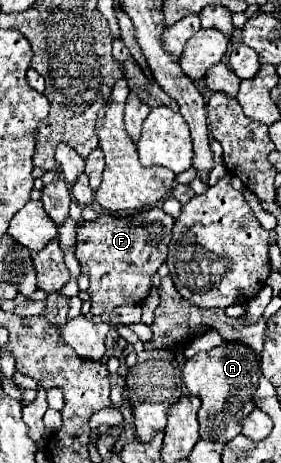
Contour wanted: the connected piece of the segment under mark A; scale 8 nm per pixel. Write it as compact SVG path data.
M224 342L216 350L200 352L186 360L184 364L184 382L190 394L202 400L198 410L200 438L204 440L222 440L228 442L242 430L242 418L254 410L254 392L258 386L258 356L244 344Z

